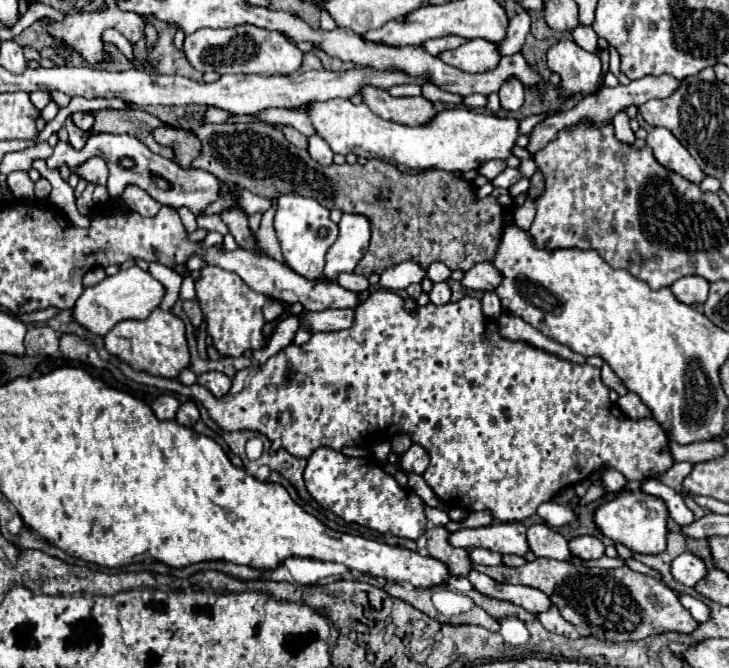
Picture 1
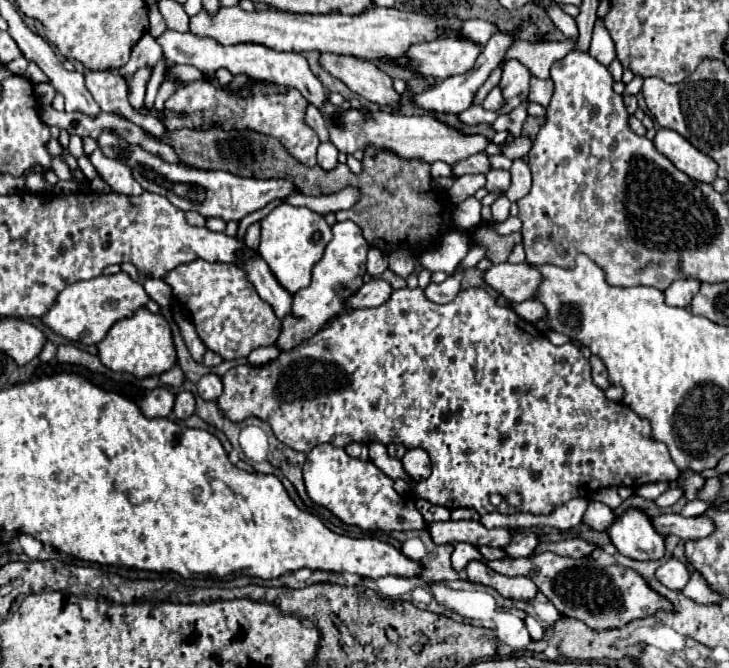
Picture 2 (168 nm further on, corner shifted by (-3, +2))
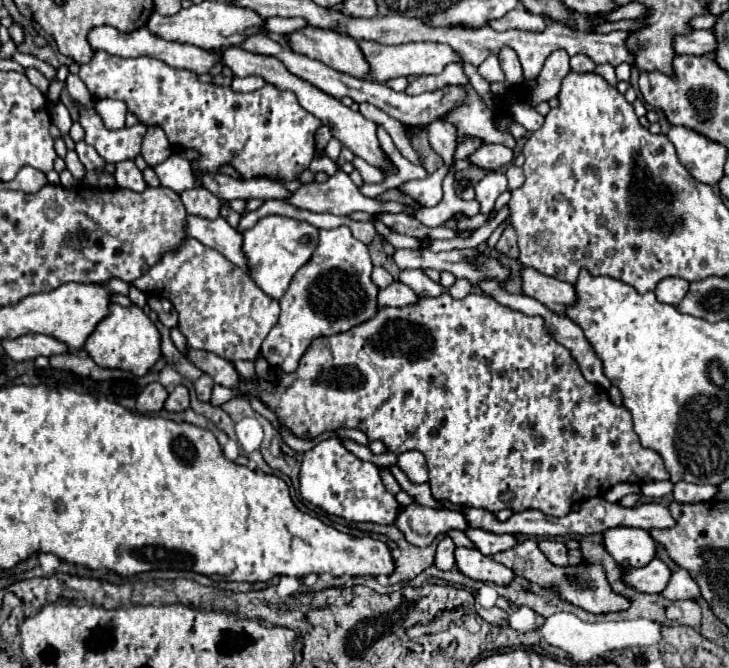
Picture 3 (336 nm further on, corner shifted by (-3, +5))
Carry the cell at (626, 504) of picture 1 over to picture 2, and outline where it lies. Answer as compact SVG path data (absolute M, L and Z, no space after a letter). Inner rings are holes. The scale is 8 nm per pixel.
M628 509L610 529L616 551L636 561L654 561L664 555L664 537L656 533L650 517L638 509Z

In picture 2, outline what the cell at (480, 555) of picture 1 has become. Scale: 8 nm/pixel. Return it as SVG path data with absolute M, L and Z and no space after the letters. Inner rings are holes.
M456 543L454 545L454 551L452 551L452 567L456 571L462 571L466 567L466 563L472 561L472 559L482 561L482 557L480 557L480 553L478 553L478 549L474 545L470 545L470 543Z

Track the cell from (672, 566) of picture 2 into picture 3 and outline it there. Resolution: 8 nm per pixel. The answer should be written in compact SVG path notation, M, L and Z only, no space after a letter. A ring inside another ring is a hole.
M654 558L650 564L642 568L630 568L624 580L636 590L652 594L652 592L662 592L668 586L670 576L672 576L670 568L660 558Z

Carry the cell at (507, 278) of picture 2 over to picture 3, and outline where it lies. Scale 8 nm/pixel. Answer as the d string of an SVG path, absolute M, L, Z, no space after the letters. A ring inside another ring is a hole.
M522 266L520 278L522 278L522 292L530 298L540 300L544 306L554 310L556 314L564 314L566 306L576 302L572 284L540 274L536 268Z

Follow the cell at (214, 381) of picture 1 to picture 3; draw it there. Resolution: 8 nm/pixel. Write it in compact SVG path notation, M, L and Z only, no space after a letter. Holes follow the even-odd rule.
M202 374L202 376L194 382L194 388L196 388L196 394L198 394L198 400L200 400L200 402L208 402L208 400L210 400L212 386L214 386L214 380L212 380L212 376L208 376L208 374Z

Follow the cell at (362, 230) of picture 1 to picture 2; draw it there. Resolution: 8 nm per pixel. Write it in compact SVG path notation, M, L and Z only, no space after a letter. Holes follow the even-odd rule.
M344 221L332 227L332 241L326 245L322 259L312 267L312 283L306 289L300 289L292 297L292 317L284 317L282 331L276 341L280 351L290 351L308 337L316 335L330 319L346 311L348 299L360 289L362 277L366 273L366 255L368 241L362 237L362 231L356 223Z

